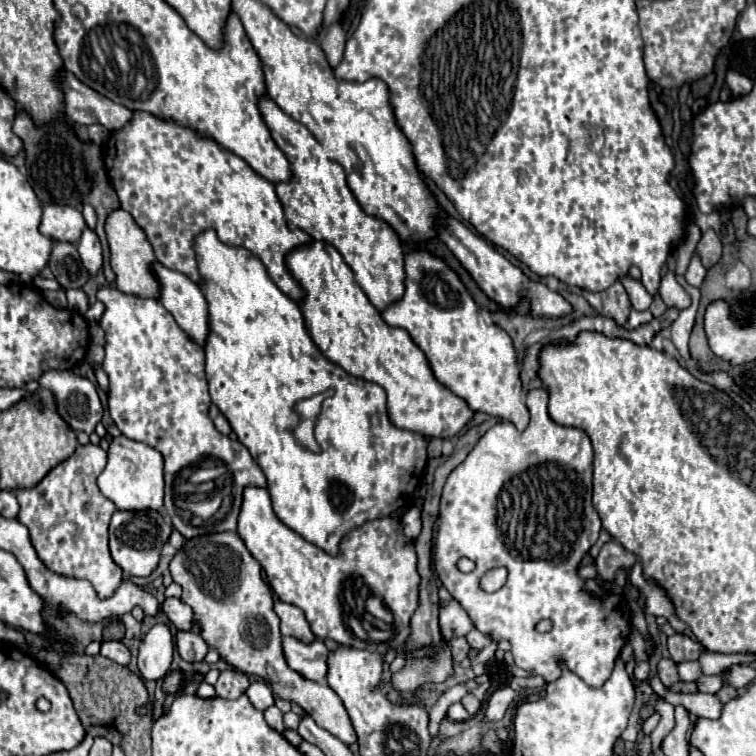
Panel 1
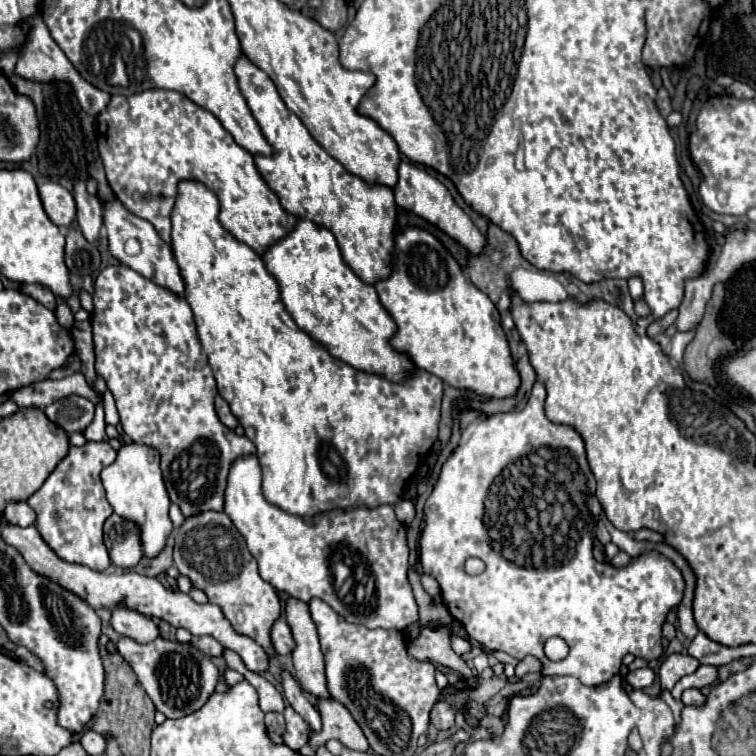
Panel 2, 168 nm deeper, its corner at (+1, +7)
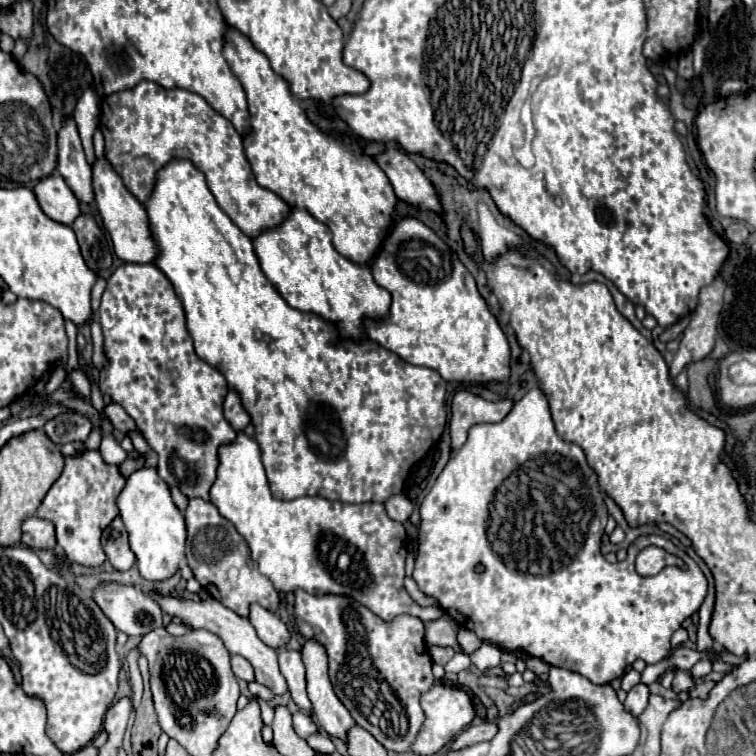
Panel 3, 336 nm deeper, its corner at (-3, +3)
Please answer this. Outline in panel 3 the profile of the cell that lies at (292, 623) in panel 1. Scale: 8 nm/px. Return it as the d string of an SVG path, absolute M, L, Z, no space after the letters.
M306 639L302 647L302 661L306 667L308 697L314 705L320 727L328 735L346 741L346 731L354 725L354 719L332 689L328 677L328 655L324 651L324 645L316 639Z

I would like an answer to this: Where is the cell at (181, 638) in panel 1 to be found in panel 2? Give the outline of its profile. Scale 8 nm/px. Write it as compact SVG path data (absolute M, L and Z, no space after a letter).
M208 635L204 639L196 639L196 647L200 647L200 651L204 651L210 657L222 657L224 653L224 645L216 639L208 639Z

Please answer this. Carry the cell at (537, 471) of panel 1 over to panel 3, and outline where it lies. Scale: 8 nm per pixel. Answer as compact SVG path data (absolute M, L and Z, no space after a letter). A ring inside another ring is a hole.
M540 387L530 389L520 401L514 403L512 411L498 423L482 423L470 429L468 433L468 441L462 445L462 449L450 457L450 461L446 463L444 471L440 473L440 477L436 479L434 487L430 489L430 493L426 495L426 499L420 505L420 533L418 533L418 551L416 551L416 567L414 567L414 581L418 583L418 587L432 595L440 607L446 611L448 617L452 617L460 627L474 631L482 641L488 641L504 651L524 651L524 655L530 657L538 657L542 661L546 661L548 665L554 667L562 667L568 671L576 671L580 675L584 675L588 681L596 683L596 685L604 685L610 683L618 677L624 675L624 667L630 667L636 659L646 661L648 665L660 663L662 659L666 659L670 655L670 637L676 629L680 629L682 621L686 617L690 617L692 613L698 611L700 603L704 601L706 595L706 577L700 571L700 567L684 553L680 551L672 541L660 537L660 535L646 535L646 537L638 537L636 543L630 545L628 549L628 559L622 563L608 563L602 553L600 553L600 515L594 515L592 521L592 513L600 513L600 501L604 501L604 495L598 489L598 477L596 473L590 469L590 465L586 463L586 455L584 451L576 445L576 443L568 443L564 441L552 423L550 411L548 411L548 401L546 395L542 393ZM644 547L662 547L668 553L680 557L686 563L686 569L680 567L664 567L658 575L654 577L642 577L636 573L634 569L634 559L636 555L644 549ZM476 563L484 563L486 571L484 573L474 573L474 565Z

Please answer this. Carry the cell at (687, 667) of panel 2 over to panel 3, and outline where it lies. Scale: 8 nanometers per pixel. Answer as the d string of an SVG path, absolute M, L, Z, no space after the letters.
M704 659L704 661L698 661L688 673L690 673L694 679L702 679L702 677L706 677L710 671L712 671L712 663L710 663L708 659Z

